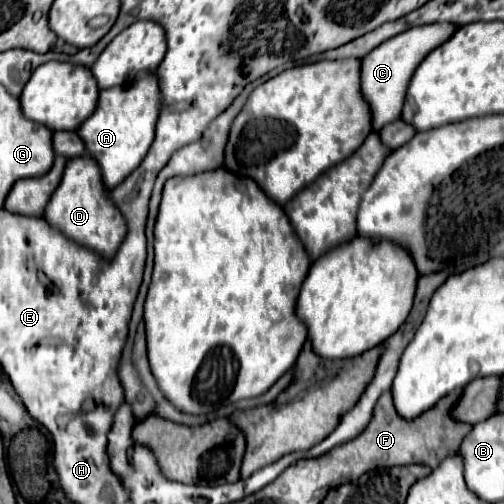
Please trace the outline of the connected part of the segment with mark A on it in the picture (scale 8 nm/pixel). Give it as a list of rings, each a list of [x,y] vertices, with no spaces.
[[[139,73],[133,85],[129,87],[103,89],[99,93],[97,109],[77,129],[77,135],[85,143],[87,155],[91,155],[97,161],[103,185],[107,189],[117,187],[143,161],[155,137],[159,103],[161,97],[155,73]]]

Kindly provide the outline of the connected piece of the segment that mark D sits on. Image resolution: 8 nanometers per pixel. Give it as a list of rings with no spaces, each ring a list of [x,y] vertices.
[[[85,155],[67,161],[61,183],[53,191],[51,199],[47,201],[43,217],[51,227],[59,229],[65,237],[73,239],[75,243],[79,243],[87,249],[101,253],[103,259],[115,257],[115,253],[127,233],[123,215],[111,203],[105,187],[101,185],[101,179],[97,177],[97,165],[93,165],[93,161],[89,161],[89,157],[85,159]]]

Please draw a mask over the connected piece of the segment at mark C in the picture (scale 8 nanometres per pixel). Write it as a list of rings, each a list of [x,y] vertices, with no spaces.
[[[441,23],[413,27],[413,29],[407,29],[405,33],[399,33],[397,37],[391,37],[389,41],[381,43],[379,47],[375,47],[371,53],[367,53],[361,59],[361,93],[371,111],[373,131],[379,131],[383,125],[399,119],[405,91],[407,91],[413,71],[427,57],[427,53],[433,51],[435,47],[439,47],[445,39],[449,39],[455,29],[457,29],[455,25],[441,25]]]

